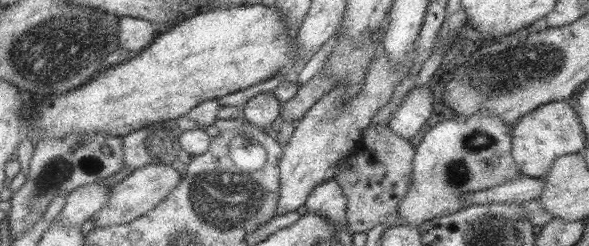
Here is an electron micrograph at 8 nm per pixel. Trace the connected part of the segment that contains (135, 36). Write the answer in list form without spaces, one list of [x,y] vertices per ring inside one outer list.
[[[123,16],[118,18],[118,48],[127,50],[129,55],[139,53],[154,38],[157,26],[148,20]]]

